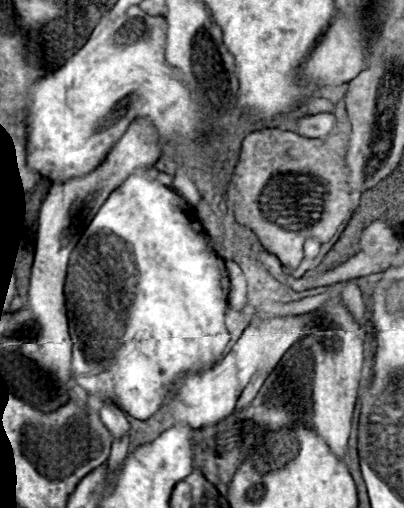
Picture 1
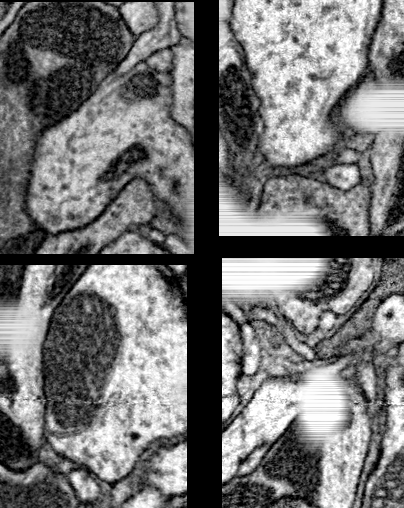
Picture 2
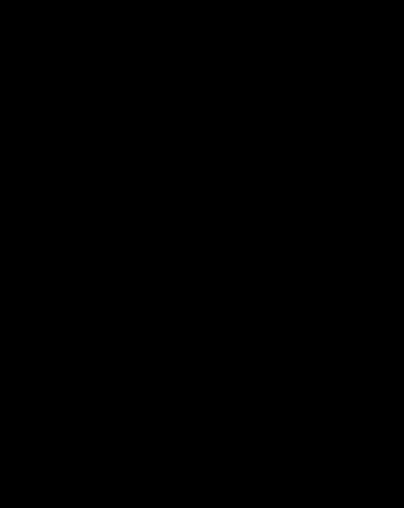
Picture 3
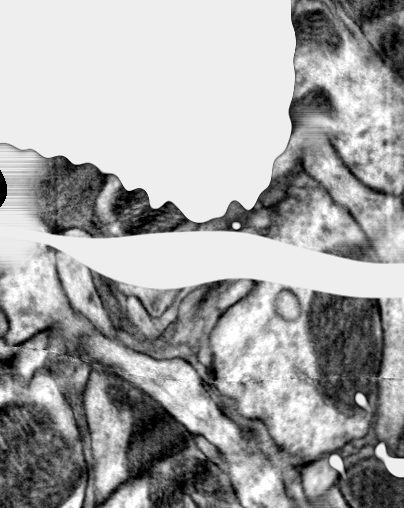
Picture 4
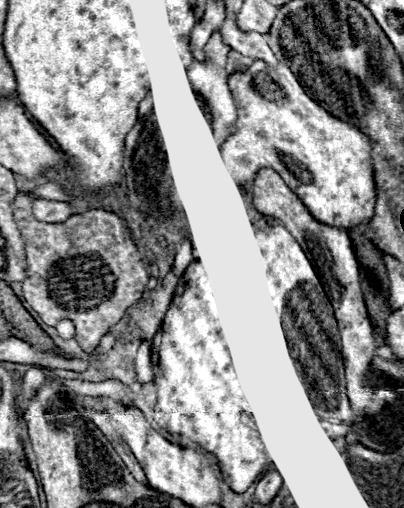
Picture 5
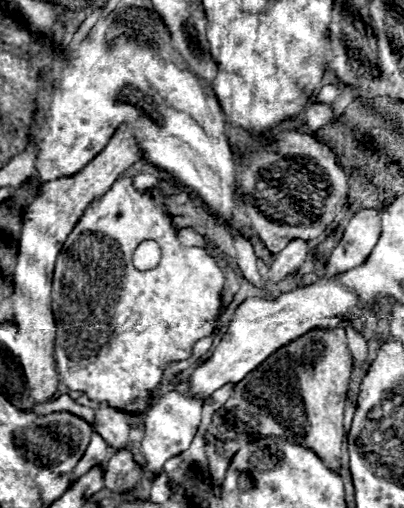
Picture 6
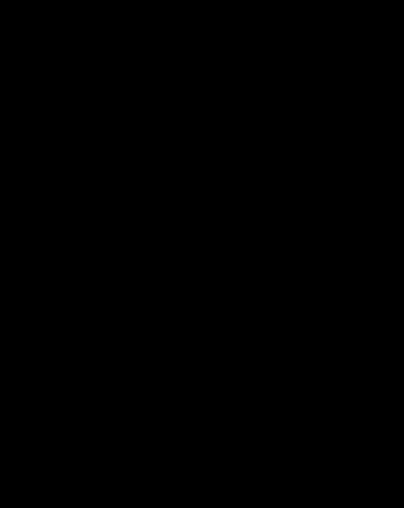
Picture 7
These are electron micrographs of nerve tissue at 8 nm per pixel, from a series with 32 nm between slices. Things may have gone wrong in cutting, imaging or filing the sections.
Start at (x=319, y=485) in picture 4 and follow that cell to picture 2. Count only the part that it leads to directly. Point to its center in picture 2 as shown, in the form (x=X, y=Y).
(x=88, y=491)

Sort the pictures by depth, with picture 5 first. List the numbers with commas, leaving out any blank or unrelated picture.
5, 1, 2, 4, 6

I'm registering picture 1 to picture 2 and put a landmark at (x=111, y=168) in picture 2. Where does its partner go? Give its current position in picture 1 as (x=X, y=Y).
(x=112, y=115)

